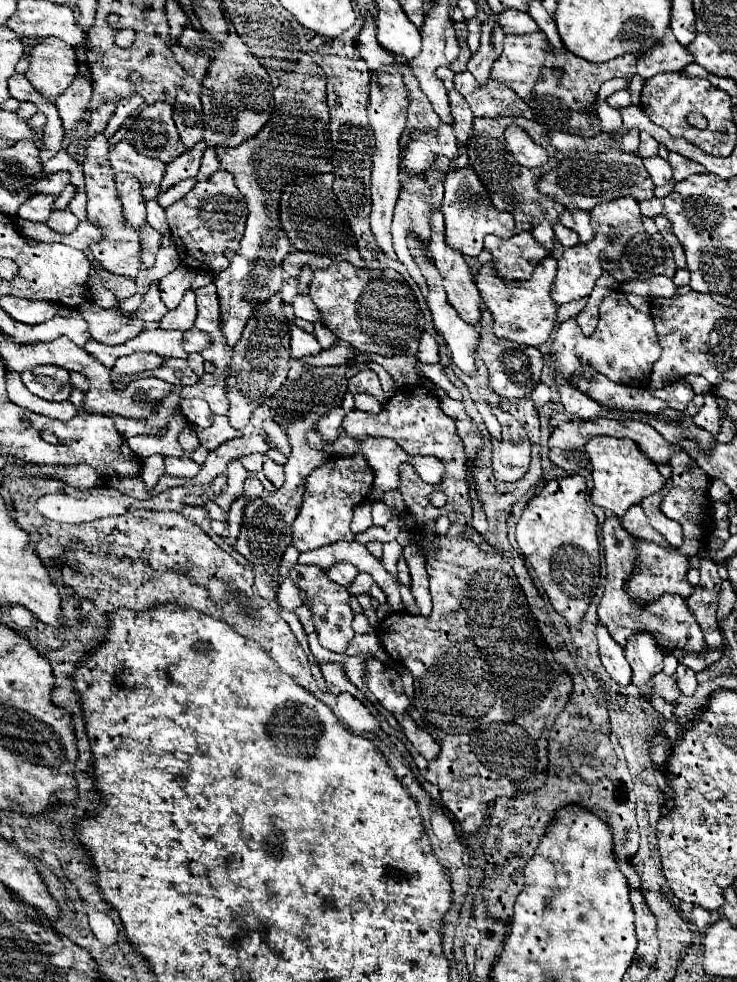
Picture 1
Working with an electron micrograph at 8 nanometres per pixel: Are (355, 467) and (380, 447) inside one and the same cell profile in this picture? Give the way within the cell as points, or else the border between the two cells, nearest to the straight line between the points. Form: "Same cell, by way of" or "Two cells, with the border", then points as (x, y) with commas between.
Two cells, with the border (328, 457), (363, 457), (369, 463), (372, 475), (374, 477), (374, 485), (372, 485), (372, 491), (370, 491), (369, 497)

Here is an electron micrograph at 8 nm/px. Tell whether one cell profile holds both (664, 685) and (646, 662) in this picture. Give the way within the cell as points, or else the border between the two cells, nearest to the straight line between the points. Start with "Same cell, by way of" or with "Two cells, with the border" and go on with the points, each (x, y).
Two cells, with the border (649, 702), (649, 697), (651, 695), (653, 687), (653, 678), (659, 672), (663, 671)

